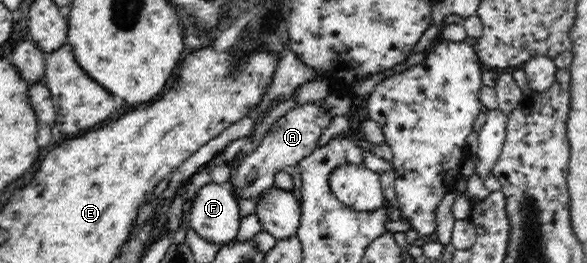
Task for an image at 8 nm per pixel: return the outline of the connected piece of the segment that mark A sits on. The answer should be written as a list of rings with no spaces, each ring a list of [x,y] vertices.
[[[319,103],[300,105],[286,112],[267,132],[254,151],[241,156],[234,164],[232,180],[227,185],[238,200],[255,200],[270,188],[275,188],[275,175],[291,165],[297,165],[315,148],[318,137],[332,121],[326,117]]]

